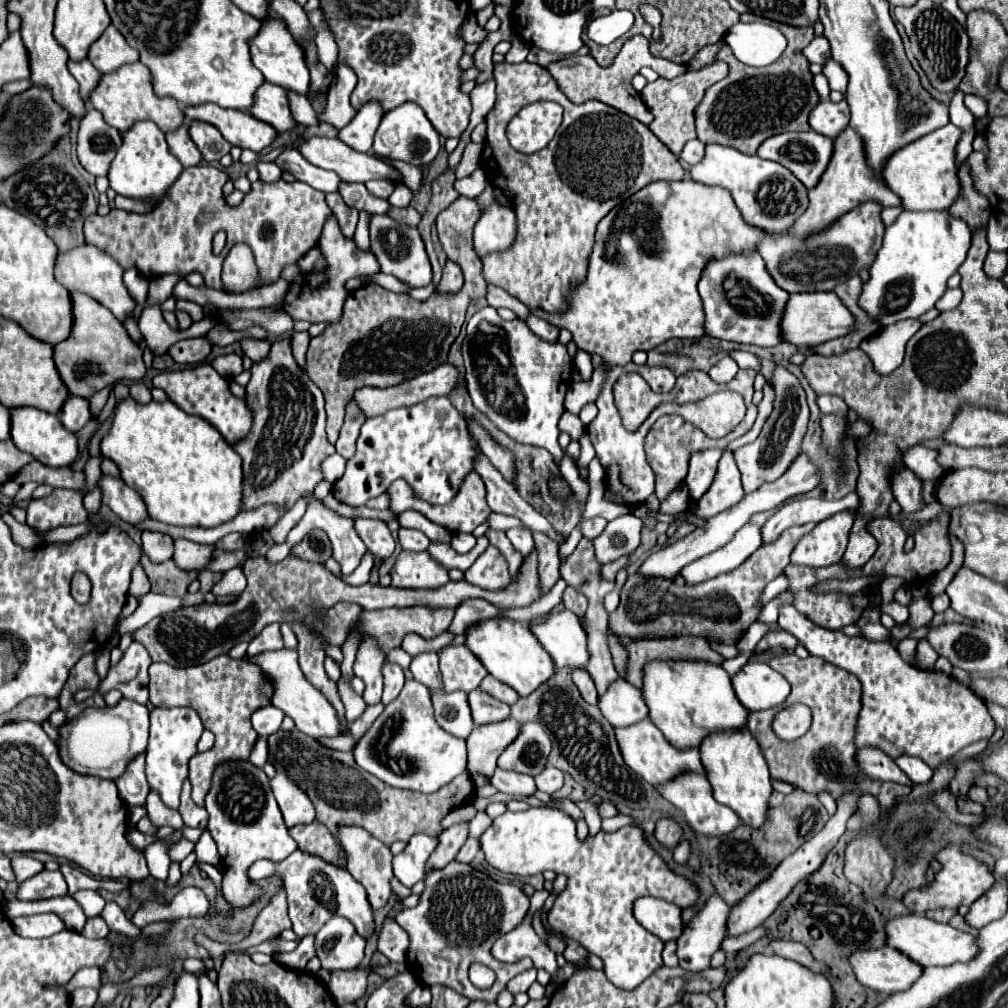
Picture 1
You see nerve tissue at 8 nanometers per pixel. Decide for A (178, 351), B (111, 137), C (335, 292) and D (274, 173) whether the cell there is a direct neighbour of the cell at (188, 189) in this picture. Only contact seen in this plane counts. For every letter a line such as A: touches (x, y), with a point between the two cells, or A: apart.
A: apart
B: apart
C: touches (323, 228)
D: touches (268, 182)

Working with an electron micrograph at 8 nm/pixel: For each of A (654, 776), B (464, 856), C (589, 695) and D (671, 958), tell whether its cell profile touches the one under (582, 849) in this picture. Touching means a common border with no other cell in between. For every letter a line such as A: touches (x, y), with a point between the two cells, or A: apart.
A: apart
B: touches (479, 846)
C: apart
D: touches (661, 954)

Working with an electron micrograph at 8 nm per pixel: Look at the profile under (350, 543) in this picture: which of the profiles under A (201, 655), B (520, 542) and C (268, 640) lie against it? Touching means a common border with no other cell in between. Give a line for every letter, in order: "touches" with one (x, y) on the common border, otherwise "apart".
A: touches (275, 562)
B: apart
C: apart

